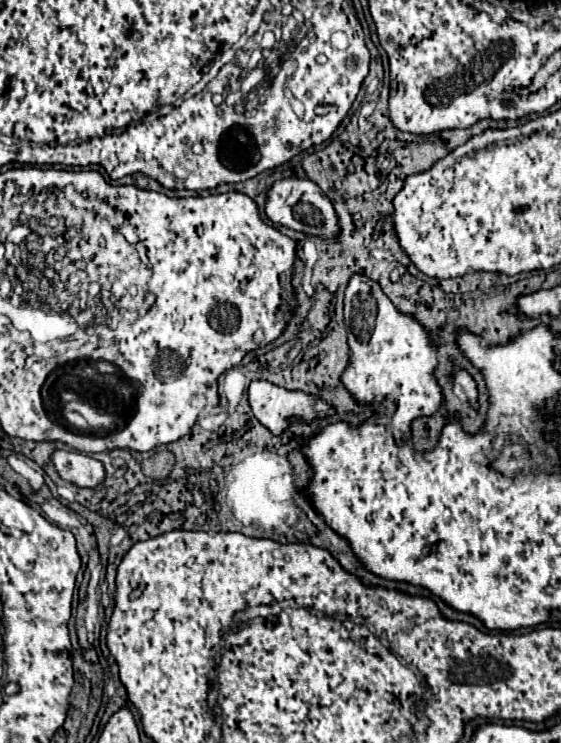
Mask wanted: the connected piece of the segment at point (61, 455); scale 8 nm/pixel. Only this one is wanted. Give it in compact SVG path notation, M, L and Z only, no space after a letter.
M56 449L52 453L52 463L58 475L78 487L96 487L104 481L104 467L90 455L78 451Z

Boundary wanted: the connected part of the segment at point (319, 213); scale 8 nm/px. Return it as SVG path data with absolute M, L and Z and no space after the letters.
M286 177L286 179L276 181L268 189L266 215L272 223L284 225L284 227L290 227L290 229L296 229L296 231L304 231L306 235L320 235L320 237L326 237L326 239L338 235L334 207L330 203L330 199L322 193L322 189L310 179Z

